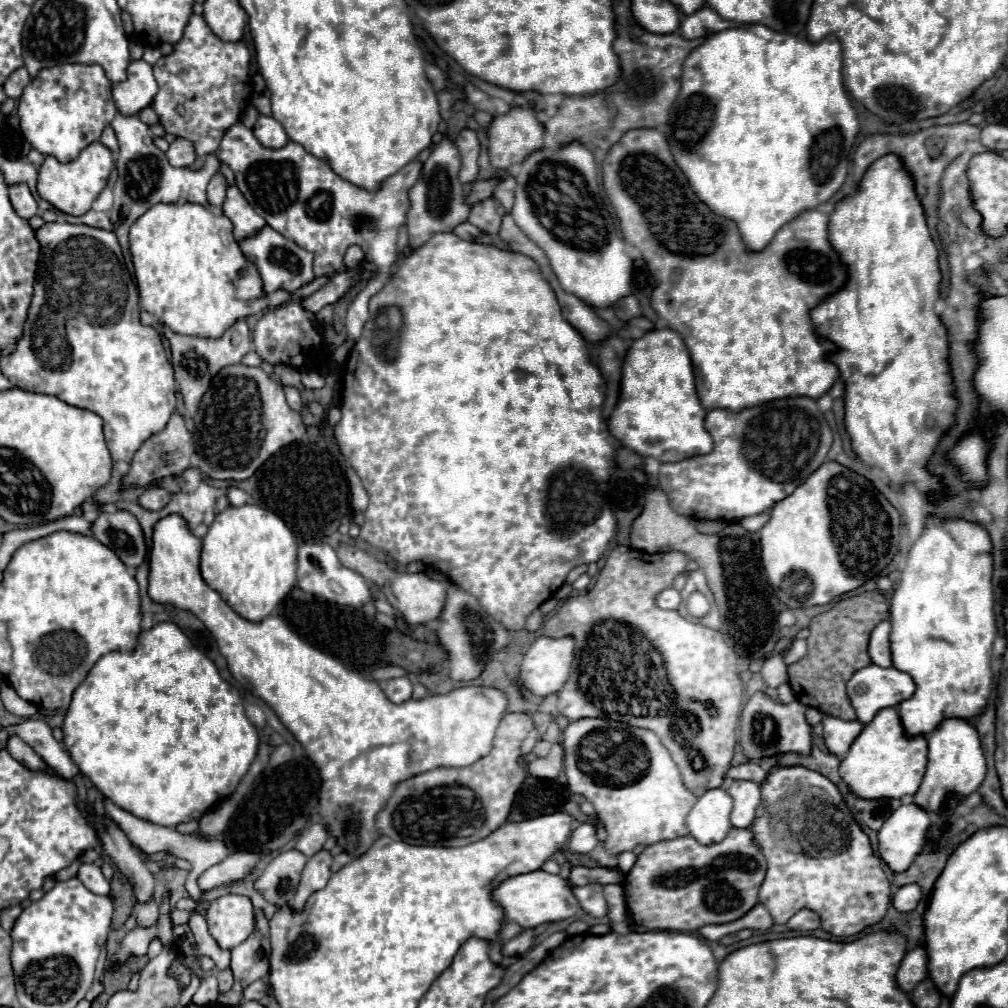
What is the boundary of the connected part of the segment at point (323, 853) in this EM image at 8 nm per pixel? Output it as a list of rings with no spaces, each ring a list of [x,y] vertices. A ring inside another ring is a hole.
[[[320,850],[316,856],[308,858],[308,864],[302,872],[302,880],[300,880],[300,886],[296,890],[296,896],[294,896],[294,902],[292,902],[292,908],[296,910],[302,910],[304,902],[308,900],[308,896],[320,888],[326,886],[330,874],[332,874],[332,854],[328,850]]]

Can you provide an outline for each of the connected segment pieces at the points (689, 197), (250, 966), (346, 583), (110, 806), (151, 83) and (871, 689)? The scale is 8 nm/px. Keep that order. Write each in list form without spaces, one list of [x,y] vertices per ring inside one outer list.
[[[634,128],[628,130],[618,144],[614,144],[604,160],[602,166],[602,174],[604,174],[604,190],[614,206],[614,212],[620,220],[620,230],[624,234],[624,240],[632,246],[636,246],[646,264],[648,270],[654,276],[654,290],[652,290],[652,308],[656,310],[658,316],[662,316],[662,324],[666,324],[668,328],[676,330],[688,352],[692,358],[692,366],[694,366],[694,376],[696,376],[696,390],[700,396],[700,402],[706,410],[712,408],[724,408],[730,412],[740,412],[744,408],[752,408],[752,406],[760,406],[764,402],[770,400],[778,400],[778,398],[788,398],[788,396],[808,396],[808,398],[818,398],[822,394],[826,394],[834,382],[834,378],[838,378],[838,370],[834,364],[830,364],[826,360],[826,354],[830,350],[834,350],[834,344],[830,342],[818,342],[812,322],[810,322],[810,308],[816,306],[822,298],[826,298],[828,294],[836,292],[840,286],[844,286],[846,282],[846,268],[842,266],[838,254],[832,250],[832,246],[828,244],[826,238],[826,224],[830,214],[824,213],[822,205],[813,209],[806,210],[804,214],[800,214],[796,220],[790,220],[788,224],[784,224],[784,228],[780,228],[780,232],[776,232],[774,240],[760,252],[750,252],[748,248],[744,248],[744,240],[740,236],[740,230],[736,228],[736,224],[732,224],[732,220],[724,220],[724,216],[716,216],[706,204],[700,204],[700,200],[696,200],[696,192],[692,192],[692,188],[688,188],[688,180],[684,180],[684,172],[680,172],[680,168],[676,168],[676,162],[672,160],[672,152],[668,148],[666,136],[656,130],[656,128]]]
[[[256,908],[256,928],[248,940],[240,946],[232,948],[232,972],[234,986],[228,994],[222,994],[218,1002],[222,1006],[236,1006],[242,1002],[242,990],[258,978],[268,974],[268,956],[270,956],[270,940],[268,940],[268,920],[264,910]]]
[[[300,544],[296,564],[298,564],[298,586],[308,594],[314,594],[334,604],[346,604],[346,606],[362,606],[364,602],[370,600],[368,582],[356,572],[344,568],[334,548],[328,544]]]
[[[104,798],[104,808],[106,808],[106,816],[128,836],[128,840],[138,846],[142,852],[146,854],[152,854],[152,852],[168,852],[172,854],[174,858],[184,858],[192,864],[192,874],[188,876],[186,880],[186,890],[190,894],[190,898],[194,902],[200,902],[200,896],[202,892],[198,890],[198,884],[196,884],[196,878],[210,866],[222,862],[228,854],[230,854],[230,848],[228,844],[224,844],[224,838],[198,838],[198,836],[190,836],[190,834],[180,834],[176,828],[166,828],[166,826],[158,826],[158,824],[152,824],[148,820],[142,820],[142,818],[136,818],[134,814],[118,808],[112,800]]]
[[[132,60],[126,68],[126,80],[112,86],[112,96],[120,114],[138,114],[148,106],[158,92],[156,80],[152,76],[152,66],[144,60]]]
[[[870,664],[858,670],[846,684],[848,698],[858,714],[860,724],[868,724],[878,710],[898,706],[914,694],[914,682],[896,668],[880,668]]]

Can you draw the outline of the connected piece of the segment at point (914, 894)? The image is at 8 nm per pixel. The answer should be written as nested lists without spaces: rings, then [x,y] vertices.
[[[908,884],[908,886],[898,888],[898,892],[896,892],[894,898],[892,898],[892,906],[894,906],[898,912],[908,912],[908,910],[914,910],[914,908],[916,908],[916,904],[918,904],[920,898],[922,898],[920,886]]]

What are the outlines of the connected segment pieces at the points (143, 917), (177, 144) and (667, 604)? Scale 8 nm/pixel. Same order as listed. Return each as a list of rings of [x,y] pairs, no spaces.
[[[150,900],[148,904],[136,904],[134,910],[136,910],[136,920],[138,920],[140,928],[156,926],[160,912],[158,912],[158,904],[154,900]]]
[[[176,138],[170,144],[166,156],[168,156],[168,162],[172,166],[190,166],[194,162],[194,158],[196,158],[194,144],[190,140],[186,140],[186,138]]]
[[[666,588],[658,596],[658,606],[664,610],[678,610],[682,604],[682,596],[676,588]]]

